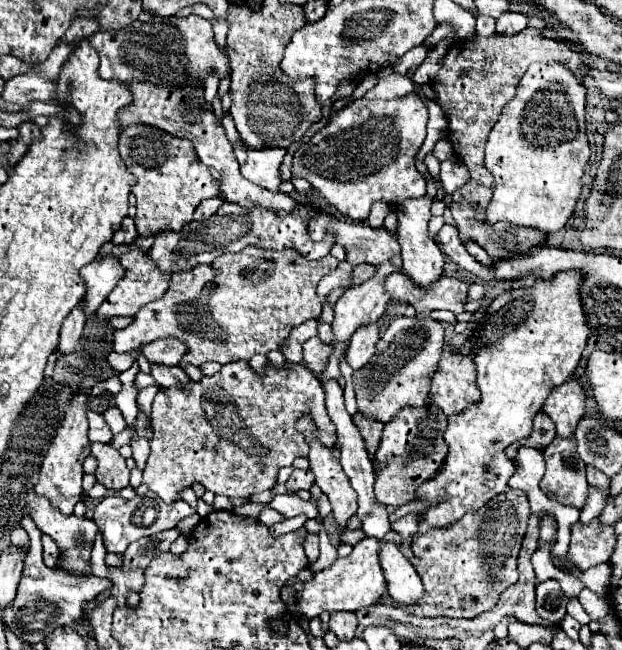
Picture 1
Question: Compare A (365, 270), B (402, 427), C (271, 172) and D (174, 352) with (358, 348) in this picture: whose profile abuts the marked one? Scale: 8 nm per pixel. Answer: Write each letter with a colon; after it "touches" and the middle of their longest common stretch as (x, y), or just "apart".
A: apart
B: apart
C: apart
D: apart

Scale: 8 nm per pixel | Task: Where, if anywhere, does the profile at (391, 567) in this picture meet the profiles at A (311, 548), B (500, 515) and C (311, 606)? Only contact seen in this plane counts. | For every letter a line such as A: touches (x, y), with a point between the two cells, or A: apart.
A: apart
B: touches (421, 581)
C: touches (383, 567)

